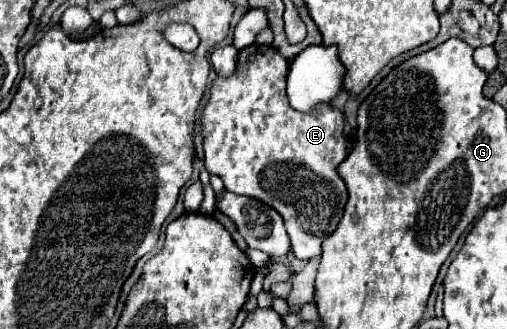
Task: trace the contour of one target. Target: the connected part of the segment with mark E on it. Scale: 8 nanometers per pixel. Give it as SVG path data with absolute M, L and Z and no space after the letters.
M251 44L239 52L235 74L213 82L209 102L201 118L203 148L207 152L205 168L209 174L217 174L233 194L257 198L275 208L285 220L293 254L299 260L311 260L321 256L321 242L335 232L343 216L347 188L337 174L337 166L345 160L347 146L343 136L343 114L337 108L323 106L323 110L303 114L289 106L285 94L287 68L287 58L275 54L273 46Z

